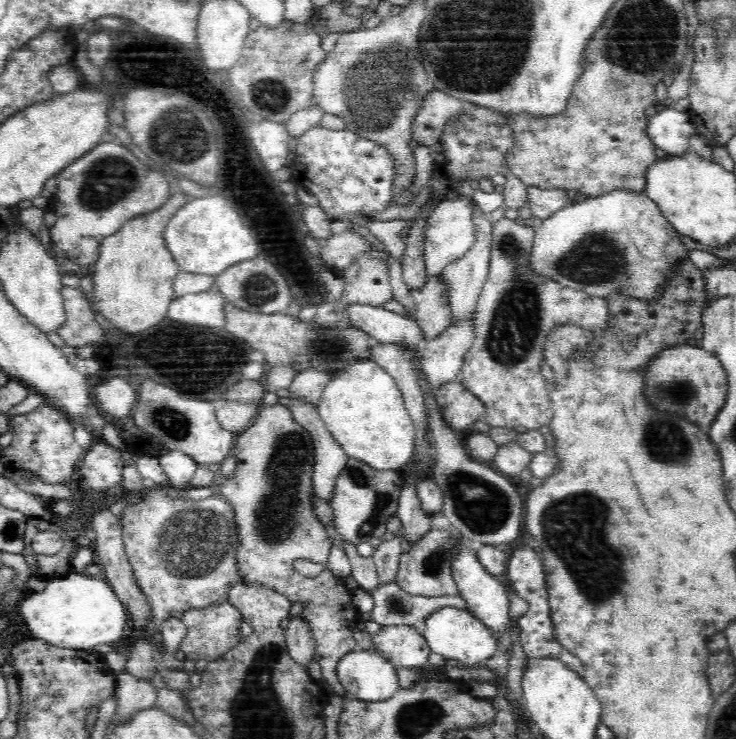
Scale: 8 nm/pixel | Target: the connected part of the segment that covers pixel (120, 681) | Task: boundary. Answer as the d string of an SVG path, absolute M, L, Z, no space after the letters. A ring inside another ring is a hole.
M121 672L117 677L116 698L116 720L132 718L136 712L156 706L158 690L150 681L140 681L130 674Z

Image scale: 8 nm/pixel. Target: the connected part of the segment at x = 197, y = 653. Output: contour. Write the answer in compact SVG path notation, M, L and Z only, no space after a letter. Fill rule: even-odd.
M229 601L206 606L206 608L193 608L182 614L182 622L187 628L187 633L179 644L178 651L179 656L186 660L189 666L202 658L208 663L217 660L222 654L234 648L243 638L238 629L242 624L242 613Z

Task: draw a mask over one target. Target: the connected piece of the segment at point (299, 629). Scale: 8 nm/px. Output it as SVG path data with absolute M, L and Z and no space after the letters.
M302 615L292 617L285 628L285 637L290 657L308 670L307 664L315 658L318 651L308 621Z

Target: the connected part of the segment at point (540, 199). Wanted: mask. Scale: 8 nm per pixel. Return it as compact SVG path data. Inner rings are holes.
M527 186L528 207L538 220L550 218L555 211L562 210L574 202L564 189L542 189Z

